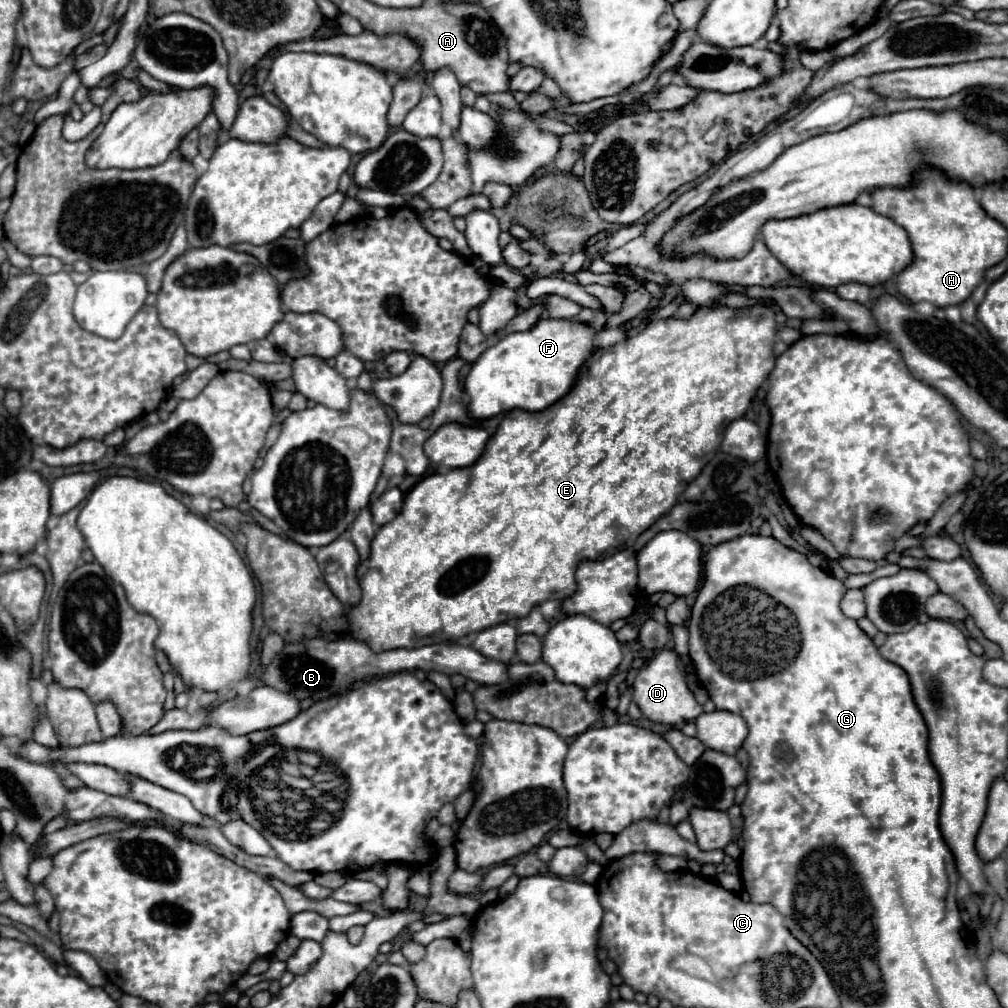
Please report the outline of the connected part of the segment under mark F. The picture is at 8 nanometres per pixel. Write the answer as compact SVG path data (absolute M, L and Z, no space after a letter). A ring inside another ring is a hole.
M544 317L532 329L500 337L486 349L464 381L466 397L470 397L470 415L488 419L504 411L544 411L562 399L578 381L580 367L594 353L596 331L592 325L574 319Z

